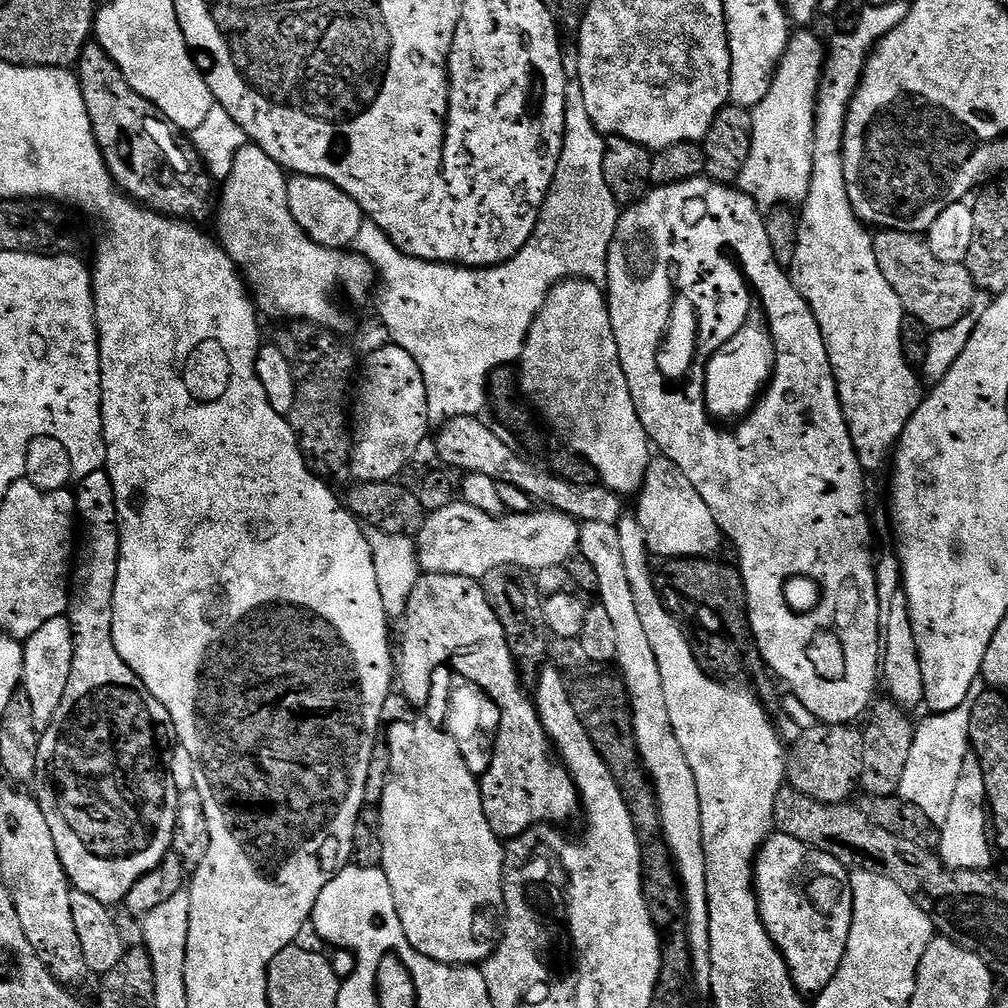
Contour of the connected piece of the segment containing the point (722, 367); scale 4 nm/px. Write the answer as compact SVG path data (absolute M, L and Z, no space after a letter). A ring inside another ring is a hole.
M748 328L739 334L716 360L712 360L712 368L704 368L704 376L711 376L706 384L706 398L709 408L726 415L728 420L736 420L755 407L755 403L767 387L770 380L768 365L771 364L772 352L764 333L757 328Z

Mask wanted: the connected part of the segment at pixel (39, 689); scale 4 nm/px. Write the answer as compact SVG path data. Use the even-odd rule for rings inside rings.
M67 615L50 618L50 622L29 636L24 644L22 688L30 696L31 705L34 706L34 724L41 734L50 726L54 714L58 714L58 706L62 706L62 694L66 694L66 682L70 682L73 658L72 623Z

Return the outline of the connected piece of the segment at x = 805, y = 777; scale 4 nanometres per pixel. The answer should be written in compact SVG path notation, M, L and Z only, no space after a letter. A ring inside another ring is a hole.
M823 722L813 723L813 728L805 727L803 732L797 738L797 742L794 745L791 745L790 751L786 756L786 780L789 785L795 791L801 792L803 796L809 796L810 798L814 798L818 802L822 802L823 804L842 804L848 801L851 801L853 798L852 791L857 791L858 785L860 783L860 775L864 772L864 734L863 731L852 724L826 724Z

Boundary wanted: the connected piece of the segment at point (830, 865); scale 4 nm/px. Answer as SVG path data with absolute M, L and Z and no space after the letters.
M777 831L768 837L768 840L764 843L764 847L760 849L760 855L756 858L755 869L756 897L760 899L760 917L764 919L764 925L770 934L770 938L775 942L777 948L780 949L780 952L784 956L784 961L787 962L788 969L792 972L792 980L796 983L796 987L805 994L819 994L834 978L834 974L838 974L838 966L844 957L846 942L850 938L850 926L852 925L852 881L849 869L830 854L819 852L818 849L811 848L809 844L798 842L798 838L788 836L781 831Z

